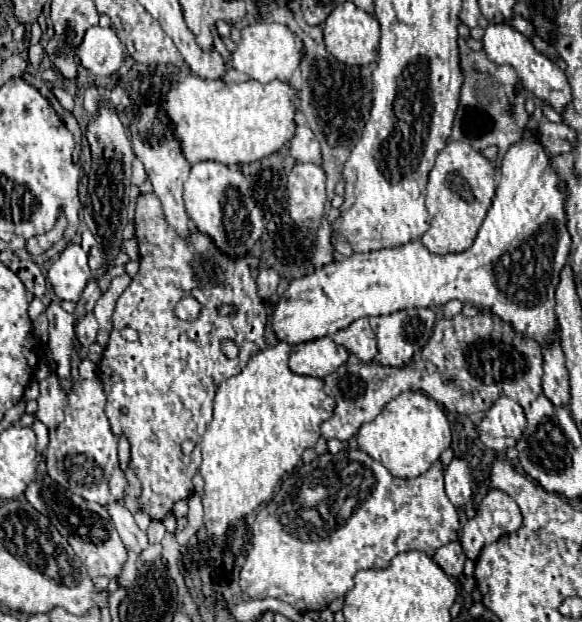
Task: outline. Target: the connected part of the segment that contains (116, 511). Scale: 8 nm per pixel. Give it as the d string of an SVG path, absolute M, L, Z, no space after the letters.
M111 502L105 506L105 510L109 512L123 544L129 546L131 550L135 550L137 554L141 554L141 550L145 550L149 546L149 542L147 542L147 534L137 528L131 512L121 502Z

